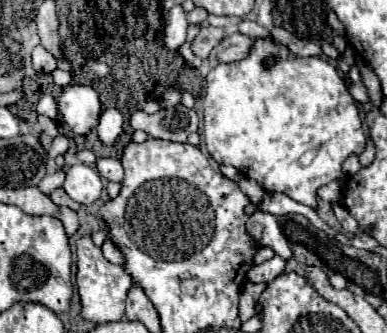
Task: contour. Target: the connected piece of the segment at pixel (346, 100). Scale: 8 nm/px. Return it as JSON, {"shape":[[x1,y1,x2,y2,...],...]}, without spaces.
{"shape":[[271,36,269,38,255,38,253,40,253,46,251,46,251,52,247,54,247,58,239,60,239,62,231,62,231,64,217,64,209,74,207,74,207,88,205,88,205,98,203,98,203,108,205,108,205,126,203,126,203,136,205,136,205,146,207,146,207,152,213,156,215,162,219,164,231,164,235,166,243,176,255,180,259,186,263,186,263,190,267,192,281,192,281,194,287,194,289,198,317,210,317,190,321,186,325,186,327,182,331,182,343,176,342,164,343,160,349,156,349,154,361,154,365,150,365,144,367,144,367,138,365,138,365,132,363,132,363,122,361,122,361,116,359,116,359,108,357,108,357,102,353,100,351,92,347,90,345,86,345,80,341,78,339,70,327,62,327,60,321,60,321,58,299,58,295,56,285,44,279,44,277,40,273,40]]}

